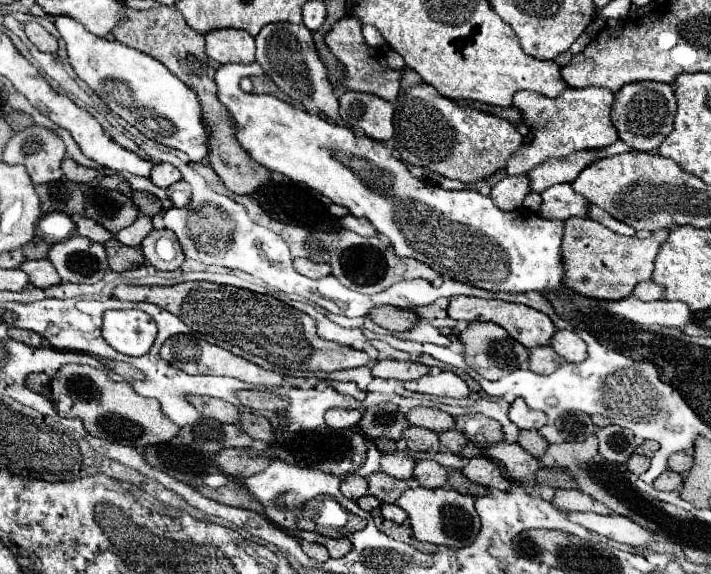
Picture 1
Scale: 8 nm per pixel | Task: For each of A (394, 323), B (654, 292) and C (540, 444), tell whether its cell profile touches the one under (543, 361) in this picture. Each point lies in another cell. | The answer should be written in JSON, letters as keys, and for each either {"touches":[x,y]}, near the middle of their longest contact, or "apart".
{"A":"apart","B":"apart","C":"apart"}

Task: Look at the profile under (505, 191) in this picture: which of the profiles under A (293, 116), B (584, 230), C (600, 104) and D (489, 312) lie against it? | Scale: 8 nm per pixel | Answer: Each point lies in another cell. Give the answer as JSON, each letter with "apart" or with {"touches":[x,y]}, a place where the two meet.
{"A":{"touches":[502,209]},"B":"apart","C":{"touches":[518,175]},"D":"apart"}

